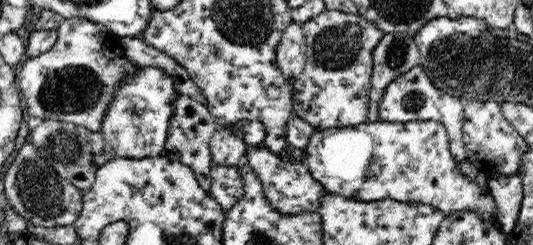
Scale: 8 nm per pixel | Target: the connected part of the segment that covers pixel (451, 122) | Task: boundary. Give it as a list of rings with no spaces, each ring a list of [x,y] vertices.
[[[420,66],[411,68],[407,73],[397,76],[388,84],[379,102],[379,120],[393,123],[435,120],[442,123],[448,131],[452,156],[459,162],[465,159],[463,143],[463,105],[465,101],[434,87],[430,77]]]

